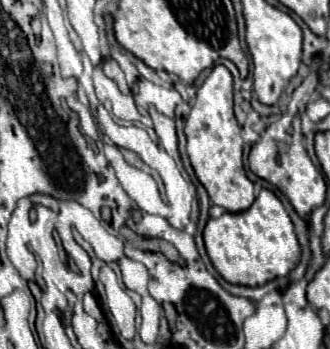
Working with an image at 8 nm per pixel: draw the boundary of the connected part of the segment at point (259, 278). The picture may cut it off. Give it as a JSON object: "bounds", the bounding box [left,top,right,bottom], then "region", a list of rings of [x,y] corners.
{"bounds":[203,189,299,285],"region":[[[261,189],[253,205],[245,211],[225,211],[221,217],[211,217],[205,225],[203,239],[207,255],[219,275],[235,285],[265,285],[275,277],[285,277],[299,261],[293,223],[289,223],[289,215],[283,203],[269,189]]]}

